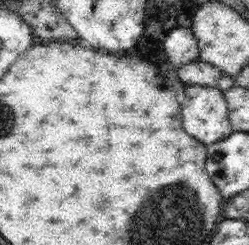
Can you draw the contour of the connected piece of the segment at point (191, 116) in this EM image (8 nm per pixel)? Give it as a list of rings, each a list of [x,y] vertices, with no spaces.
[[[192,86],[184,89],[182,116],[184,130],[205,145],[214,144],[233,133],[227,100],[219,88]]]

